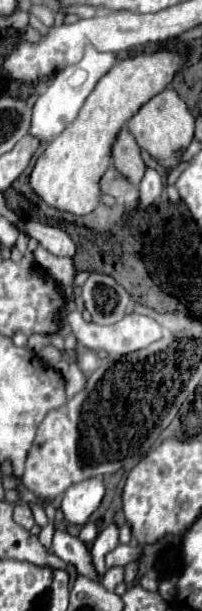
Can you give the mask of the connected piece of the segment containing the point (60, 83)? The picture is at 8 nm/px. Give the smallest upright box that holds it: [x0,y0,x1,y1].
[29,44,117,144]

